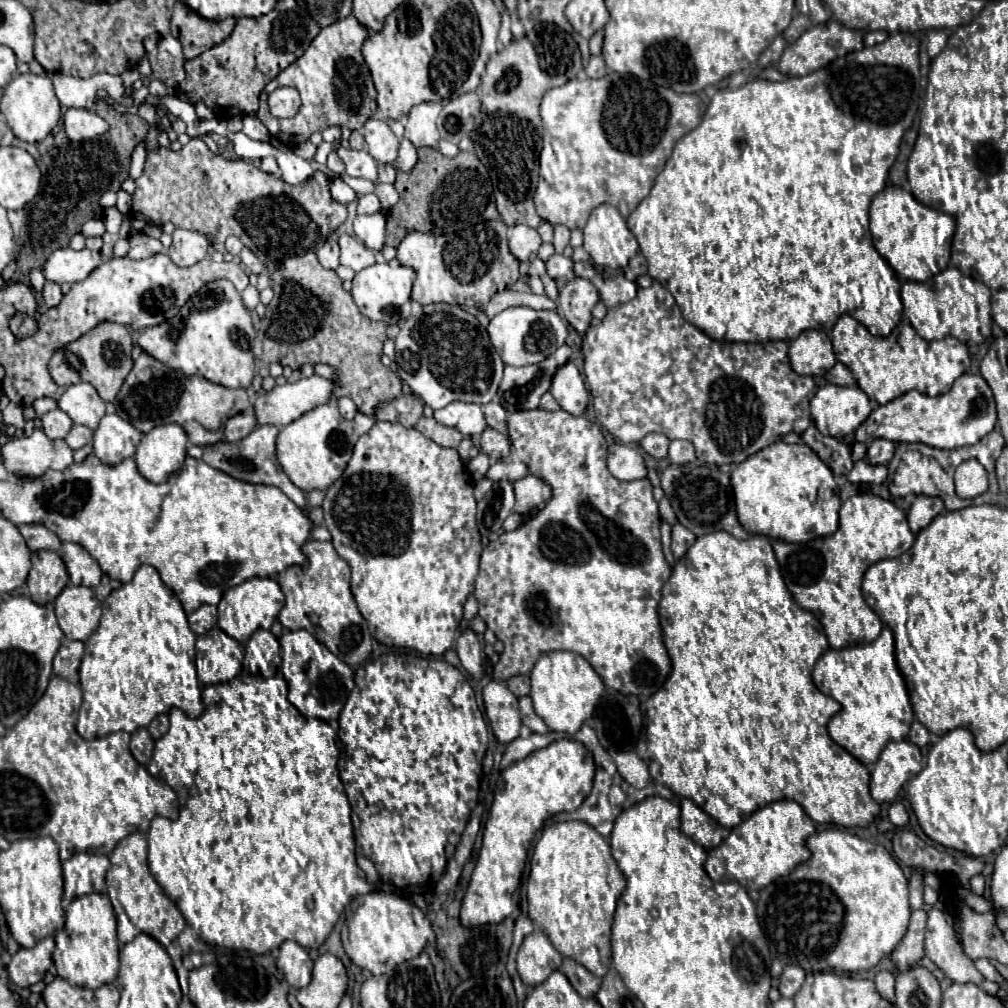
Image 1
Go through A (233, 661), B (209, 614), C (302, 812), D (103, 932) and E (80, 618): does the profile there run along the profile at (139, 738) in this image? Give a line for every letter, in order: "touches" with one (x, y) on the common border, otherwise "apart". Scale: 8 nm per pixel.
A: apart
B: apart
C: touches (152, 753)
D: apart
E: apart

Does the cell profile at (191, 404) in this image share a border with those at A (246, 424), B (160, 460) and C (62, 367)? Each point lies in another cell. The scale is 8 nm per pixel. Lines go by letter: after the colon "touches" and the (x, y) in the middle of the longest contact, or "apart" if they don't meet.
A: touches (228, 418)
B: touches (170, 423)
C: touches (123, 381)

